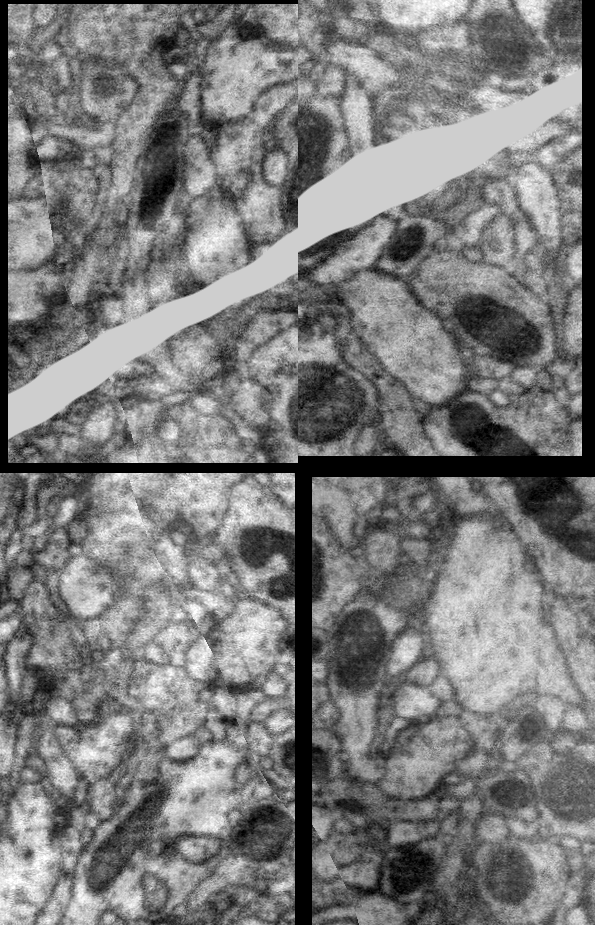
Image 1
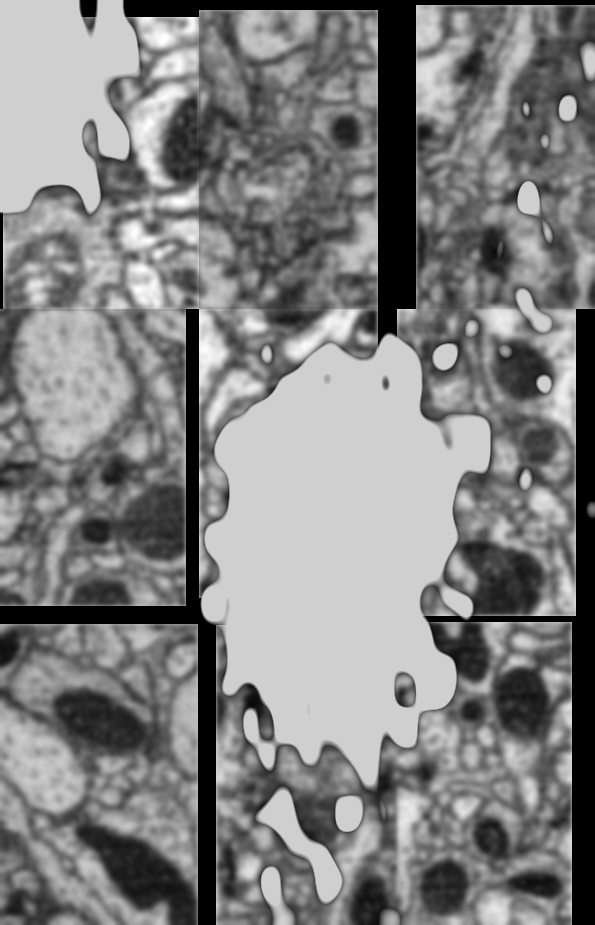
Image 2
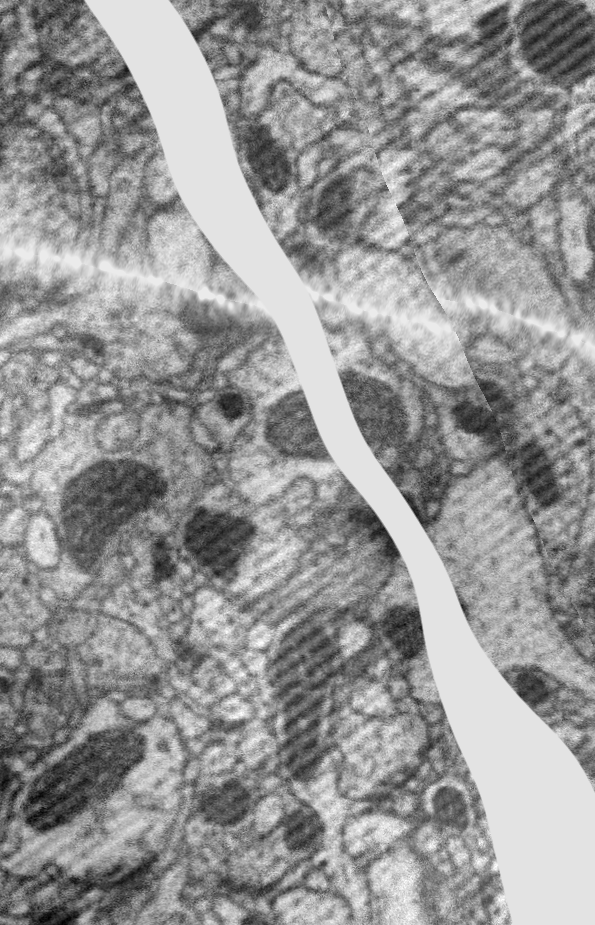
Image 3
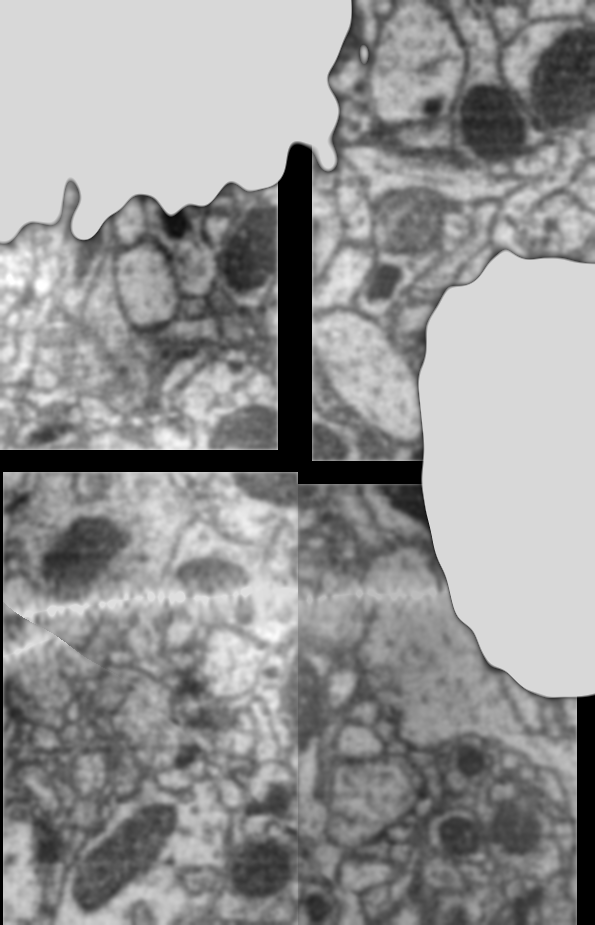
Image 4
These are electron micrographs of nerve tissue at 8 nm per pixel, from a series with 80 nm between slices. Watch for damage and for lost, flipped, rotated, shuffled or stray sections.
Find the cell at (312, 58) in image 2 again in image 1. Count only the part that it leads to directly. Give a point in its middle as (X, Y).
(130, 516)

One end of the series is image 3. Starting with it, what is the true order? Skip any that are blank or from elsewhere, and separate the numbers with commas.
3, 4, 1, 2

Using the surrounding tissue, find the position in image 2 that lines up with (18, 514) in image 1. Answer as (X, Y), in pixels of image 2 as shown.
(425, 268)

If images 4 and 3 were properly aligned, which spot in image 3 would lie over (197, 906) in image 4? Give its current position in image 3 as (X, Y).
(154, 835)

